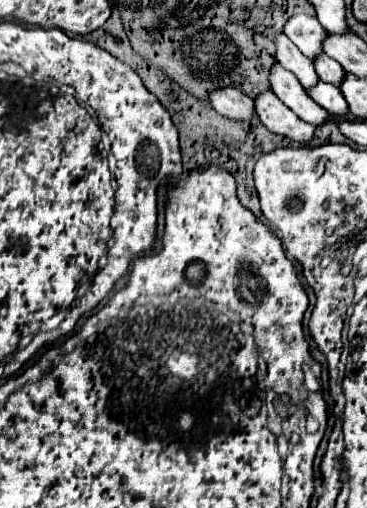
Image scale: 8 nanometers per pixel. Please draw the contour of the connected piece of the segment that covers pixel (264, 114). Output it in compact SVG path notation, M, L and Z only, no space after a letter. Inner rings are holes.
M269 90L257 94L255 112L265 128L273 134L287 136L295 142L309 142L313 136L315 126L299 120L299 116L285 108L285 104L281 104L281 100L277 100L277 96L273 96L273 92Z

